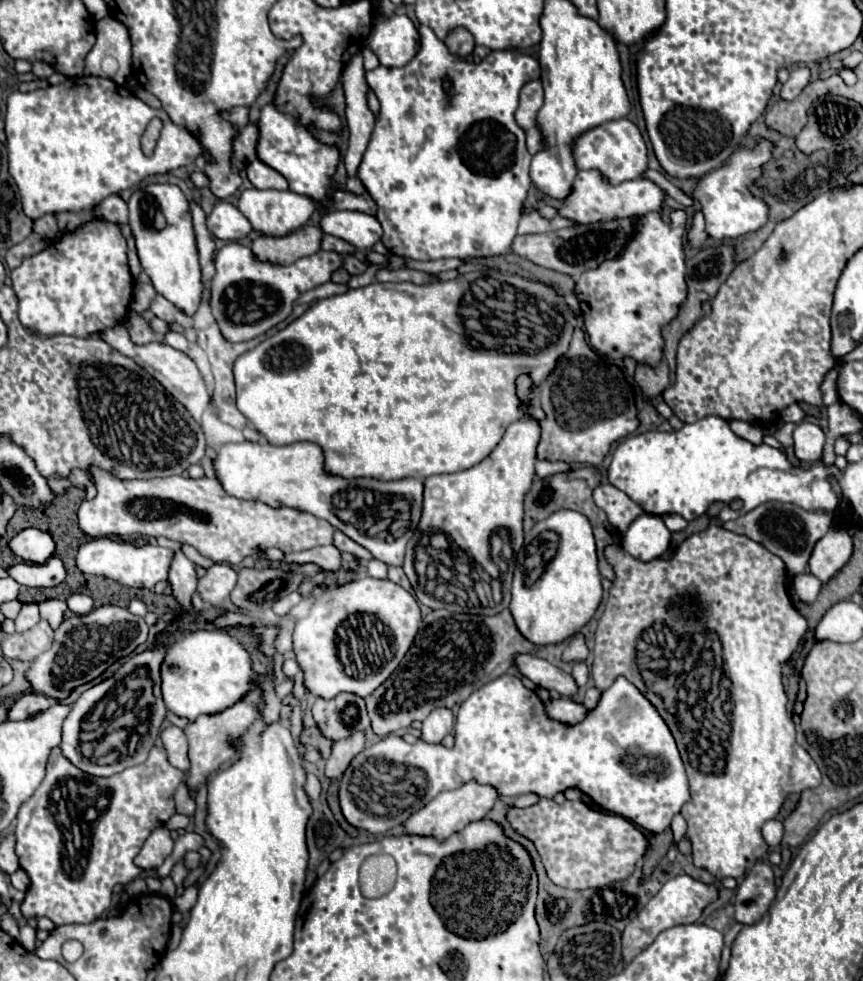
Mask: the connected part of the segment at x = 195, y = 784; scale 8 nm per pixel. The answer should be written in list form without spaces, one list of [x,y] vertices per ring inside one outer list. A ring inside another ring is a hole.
[[[252,684],[248,698],[244,698],[244,702],[238,702],[236,706],[224,710],[224,714],[214,714],[212,718],[208,716],[200,716],[196,722],[188,724],[184,728],[186,736],[188,736],[188,758],[190,758],[190,770],[188,770],[188,778],[186,778],[186,786],[188,788],[202,788],[206,784],[206,780],[228,760],[234,758],[232,748],[228,746],[226,738],[238,738],[240,734],[244,734],[244,730],[254,722],[256,714],[258,714],[258,704],[260,704],[260,688],[256,684]]]

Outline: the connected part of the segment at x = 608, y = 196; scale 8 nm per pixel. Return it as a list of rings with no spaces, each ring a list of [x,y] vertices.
[[[580,170],[578,178],[574,182],[572,194],[564,202],[550,202],[560,208],[560,216],[574,218],[576,222],[596,222],[600,218],[628,218],[628,214],[648,214],[648,212],[660,212],[666,202],[666,192],[644,178],[636,178],[630,182],[622,182],[618,186],[612,186],[596,174],[596,170]]]

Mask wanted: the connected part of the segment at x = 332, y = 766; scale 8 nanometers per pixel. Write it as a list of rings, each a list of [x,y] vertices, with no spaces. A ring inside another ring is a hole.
[[[354,732],[348,738],[338,740],[334,744],[332,754],[328,758],[328,764],[326,764],[326,776],[330,780],[340,780],[344,770],[348,768],[350,760],[364,748],[364,744],[366,744],[366,734],[364,732]]]

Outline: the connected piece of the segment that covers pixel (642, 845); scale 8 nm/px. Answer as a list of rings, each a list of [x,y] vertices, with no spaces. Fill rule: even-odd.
[[[542,798],[530,808],[510,808],[508,820],[516,832],[536,844],[548,878],[562,888],[600,888],[626,880],[648,846],[646,838],[626,818],[598,812],[582,800],[566,800],[564,804],[556,804],[554,800]]]

